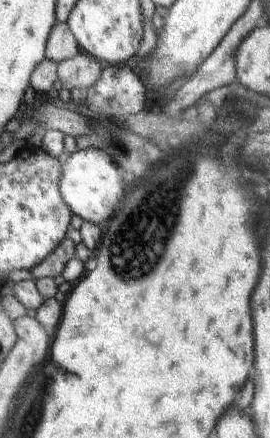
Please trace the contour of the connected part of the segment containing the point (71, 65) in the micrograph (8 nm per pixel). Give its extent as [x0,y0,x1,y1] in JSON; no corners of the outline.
[59,51,102,92]

